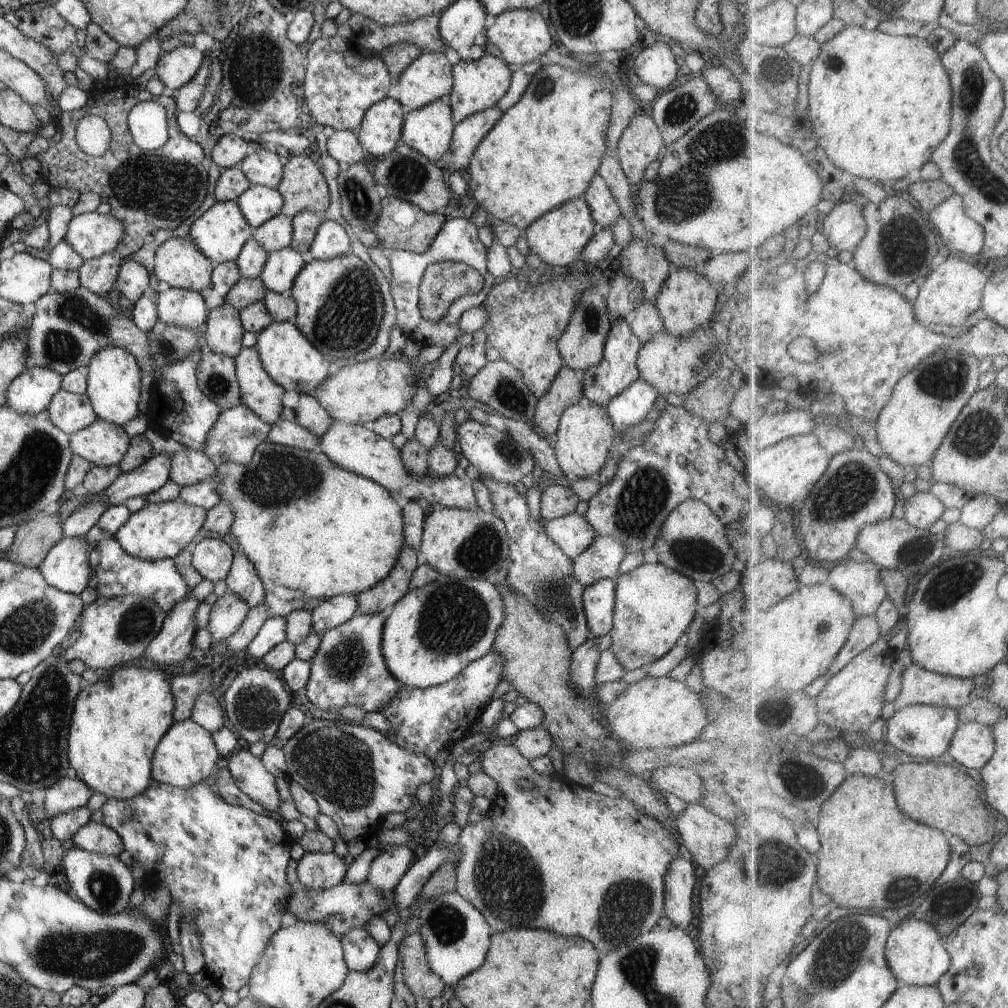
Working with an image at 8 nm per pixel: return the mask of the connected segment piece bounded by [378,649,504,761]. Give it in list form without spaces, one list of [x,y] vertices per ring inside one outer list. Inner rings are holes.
[[[491,649],[488,654],[460,670],[456,678],[444,684],[428,688],[403,685],[402,690],[392,698],[392,702],[378,710],[390,723],[391,731],[386,732],[388,740],[412,754],[422,754],[434,761],[444,748],[449,748],[473,734],[474,725],[480,722],[482,713],[493,700],[496,686],[503,679],[503,670],[504,662],[500,654]]]

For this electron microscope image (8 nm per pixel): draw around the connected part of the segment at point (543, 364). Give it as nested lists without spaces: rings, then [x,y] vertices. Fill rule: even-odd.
[[[513,273],[491,288],[484,301],[488,310],[486,324],[482,327],[487,336],[486,344],[496,348],[502,360],[516,366],[516,370],[522,374],[524,384],[537,399],[546,394],[554,377],[564,366],[557,342],[570,322],[576,298],[580,298],[587,287],[585,283],[566,279],[536,286]]]

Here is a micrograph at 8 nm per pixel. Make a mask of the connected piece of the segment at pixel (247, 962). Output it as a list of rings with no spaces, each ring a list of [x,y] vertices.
[[[152,781],[134,798],[108,798],[101,810],[102,822],[116,830],[124,842],[124,850],[128,850],[133,860],[144,868],[145,879],[156,886],[164,886],[170,892],[171,900],[178,902],[180,915],[188,916],[194,924],[202,946],[204,970],[211,980],[223,984],[223,988],[240,990],[250,980],[264,948],[280,930],[280,920],[290,896],[286,868],[293,842],[284,834],[280,823],[268,814],[254,814],[247,808],[228,804],[205,782],[182,790]]]

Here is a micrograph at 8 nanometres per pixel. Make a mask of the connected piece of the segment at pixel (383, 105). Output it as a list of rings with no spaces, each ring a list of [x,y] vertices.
[[[390,97],[366,111],[357,137],[367,155],[382,158],[398,146],[405,115],[404,106]]]

